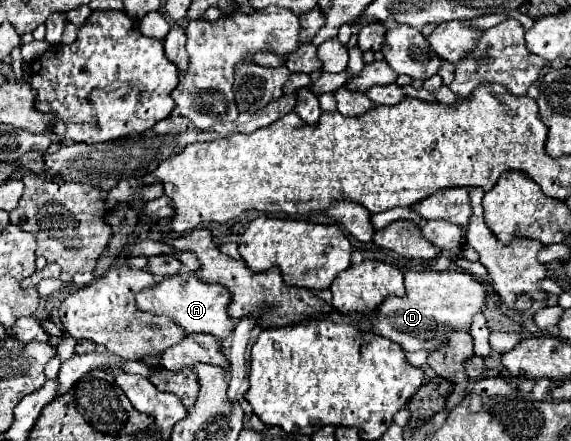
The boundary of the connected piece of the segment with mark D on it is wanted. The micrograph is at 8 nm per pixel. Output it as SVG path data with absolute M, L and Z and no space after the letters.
M407 269L405 271L405 287L407 287L405 297L395 297L395 295L385 297L385 301L379 303L379 307L373 311L373 315L367 321L373 327L371 329L373 333L383 335L383 337L387 337L391 341L397 341L403 347L403 351L419 351L419 349L433 351L433 349L437 349L439 345L445 343L445 335L451 329L469 329L471 317L477 311L483 309L485 293L487 293L487 287L483 283L473 279L469 273L461 273L461 271Z

